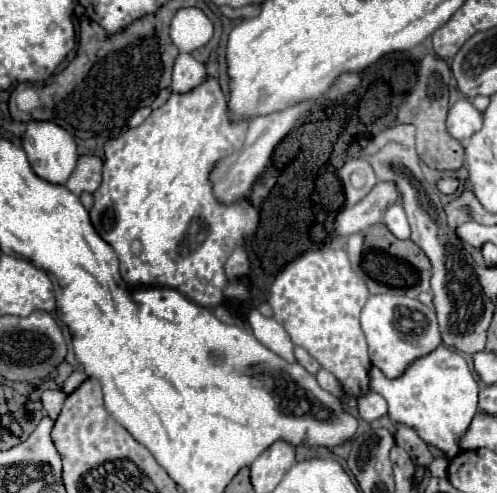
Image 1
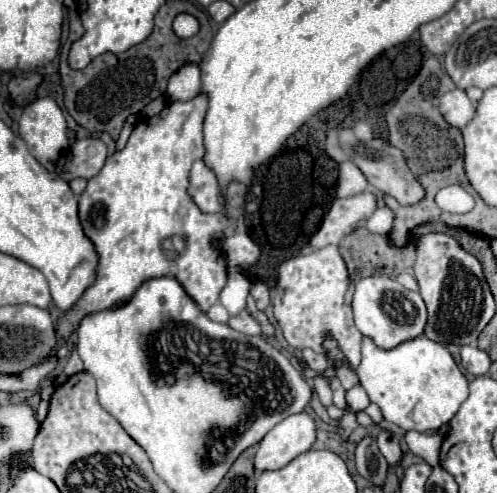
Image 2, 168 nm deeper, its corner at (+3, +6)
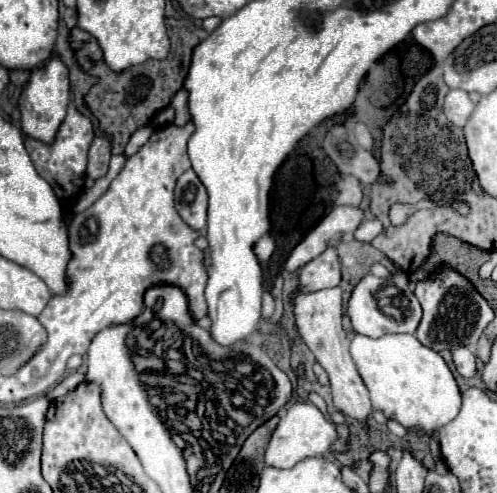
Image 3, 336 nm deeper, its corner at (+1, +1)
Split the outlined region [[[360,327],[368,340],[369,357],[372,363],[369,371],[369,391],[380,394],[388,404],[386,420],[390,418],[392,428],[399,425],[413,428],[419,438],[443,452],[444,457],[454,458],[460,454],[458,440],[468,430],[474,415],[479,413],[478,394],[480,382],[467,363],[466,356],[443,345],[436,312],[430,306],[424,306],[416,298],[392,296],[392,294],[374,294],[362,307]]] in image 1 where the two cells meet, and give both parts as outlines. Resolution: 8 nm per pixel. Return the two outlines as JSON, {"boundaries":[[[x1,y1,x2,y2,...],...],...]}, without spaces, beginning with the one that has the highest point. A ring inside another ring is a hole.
{"boundaries":[[[374,294,362,307,359,321,368,340,371,363,382,370,387,378,400,376,413,360,426,356,438,346,443,345,434,308,424,306,416,298]],[[441,345,426,356,413,360,396,378,387,378,382,370,373,365,369,377,369,391,380,394,388,404,386,420,390,418,392,428,399,425,413,428,420,439,441,450,447,459,463,451,458,440,468,430,474,415,479,413,481,386,466,356]]]}

